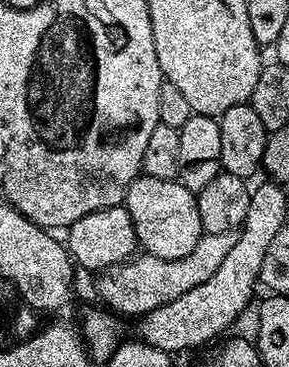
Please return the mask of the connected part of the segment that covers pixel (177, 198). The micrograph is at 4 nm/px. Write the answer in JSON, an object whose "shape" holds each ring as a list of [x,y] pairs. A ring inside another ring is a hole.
{"shape":[[[142,173],[131,181],[123,205],[127,213],[131,213],[138,244],[148,254],[164,259],[187,257],[187,253],[191,253],[201,240],[203,232],[197,196],[176,179],[160,179]]]}

